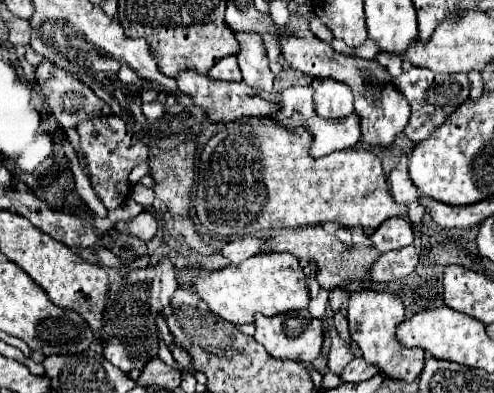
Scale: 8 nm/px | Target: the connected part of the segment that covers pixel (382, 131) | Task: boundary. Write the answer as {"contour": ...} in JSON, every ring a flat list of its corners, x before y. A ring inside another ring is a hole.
{"contour":[[291,17,291,29,295,29,293,35,289,35,289,37,279,35,281,51,283,51,285,59,289,61,289,65,295,71,315,75,315,77,331,77,331,79,337,79,337,81,345,83,347,87,351,87,351,91,355,95,355,113,361,119,361,141,369,143,369,145,389,147,395,141,395,137,407,127,411,107,405,101,405,97,391,83,387,83,387,77,389,77,387,71,377,61,353,59,347,55,337,57,335,51,331,49,331,45,319,41,311,31,305,31,299,37,299,19,297,17]]}

